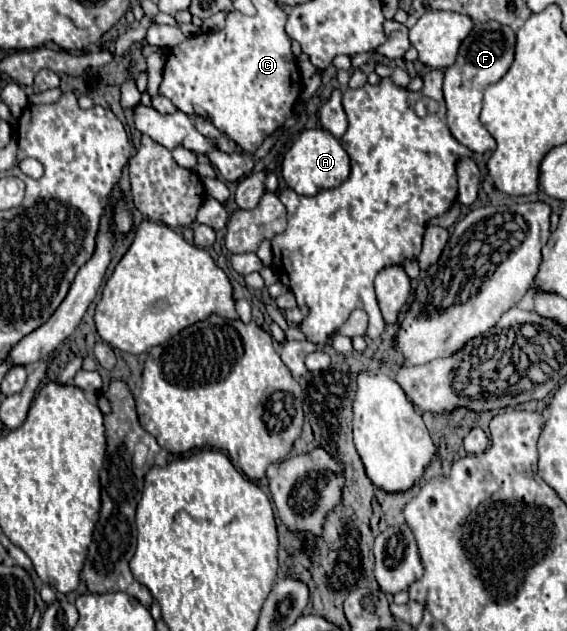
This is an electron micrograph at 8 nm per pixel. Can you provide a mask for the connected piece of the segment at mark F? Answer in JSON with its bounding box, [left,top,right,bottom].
[443,21,515,153]

